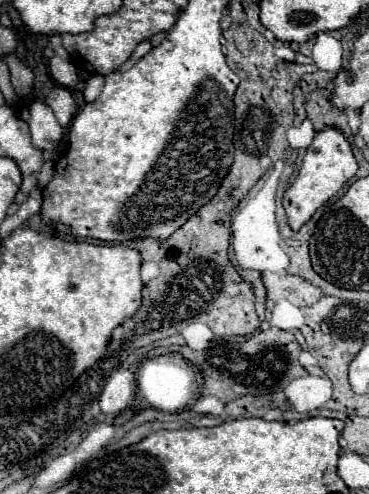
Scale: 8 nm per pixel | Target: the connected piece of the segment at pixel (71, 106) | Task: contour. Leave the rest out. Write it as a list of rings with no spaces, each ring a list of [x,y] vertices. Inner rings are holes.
[[[53,87],[51,93],[45,97],[45,105],[51,107],[61,127],[67,127],[75,115],[75,101],[67,87]]]

